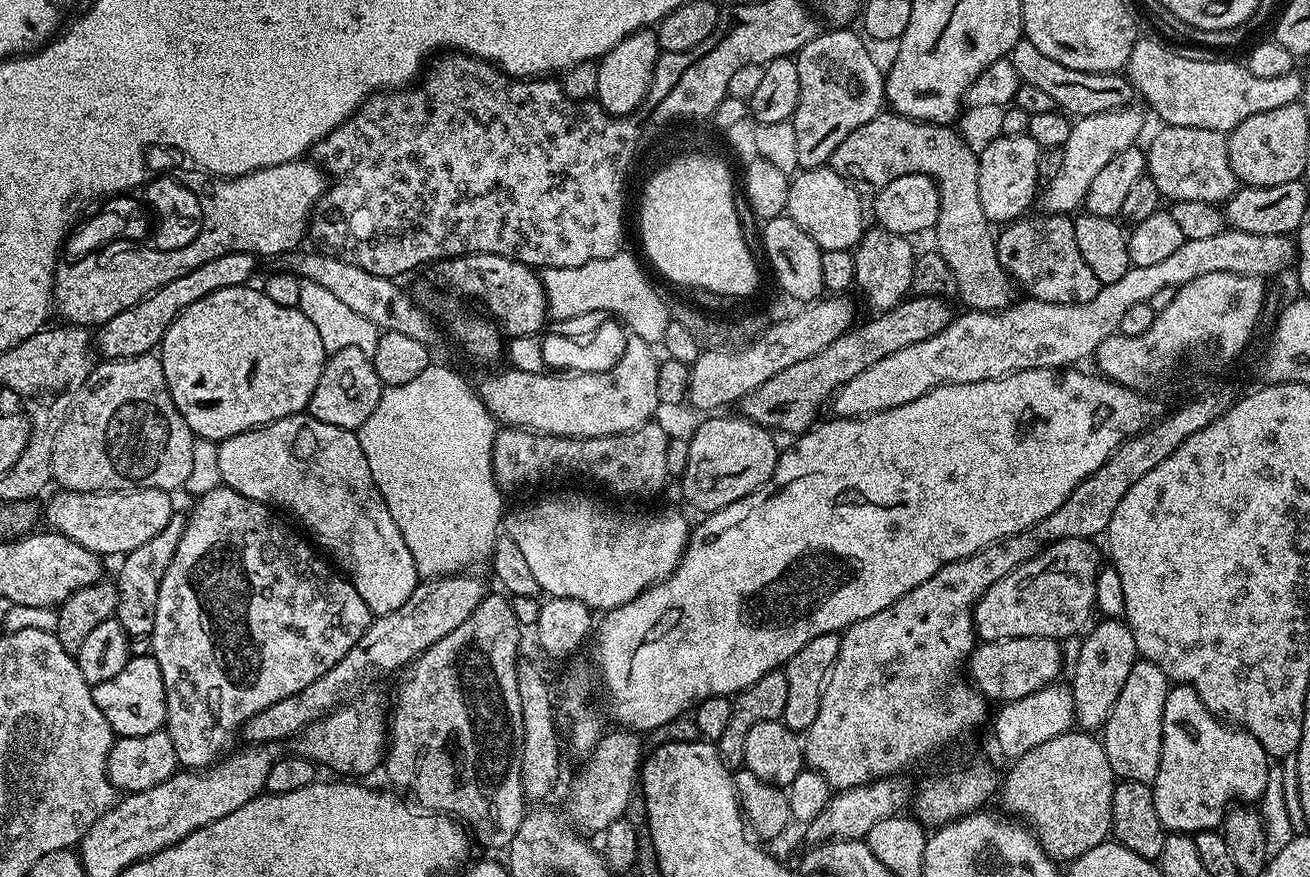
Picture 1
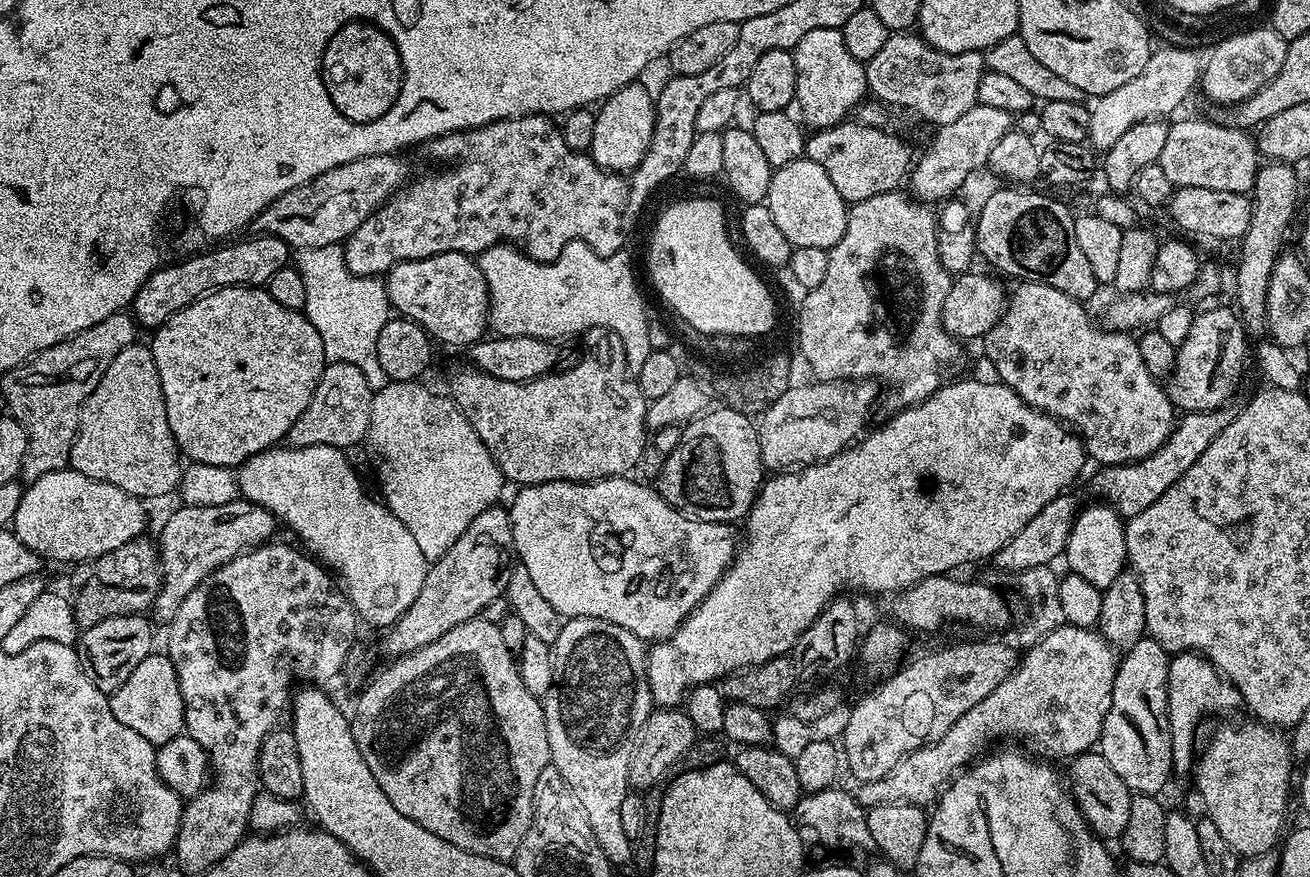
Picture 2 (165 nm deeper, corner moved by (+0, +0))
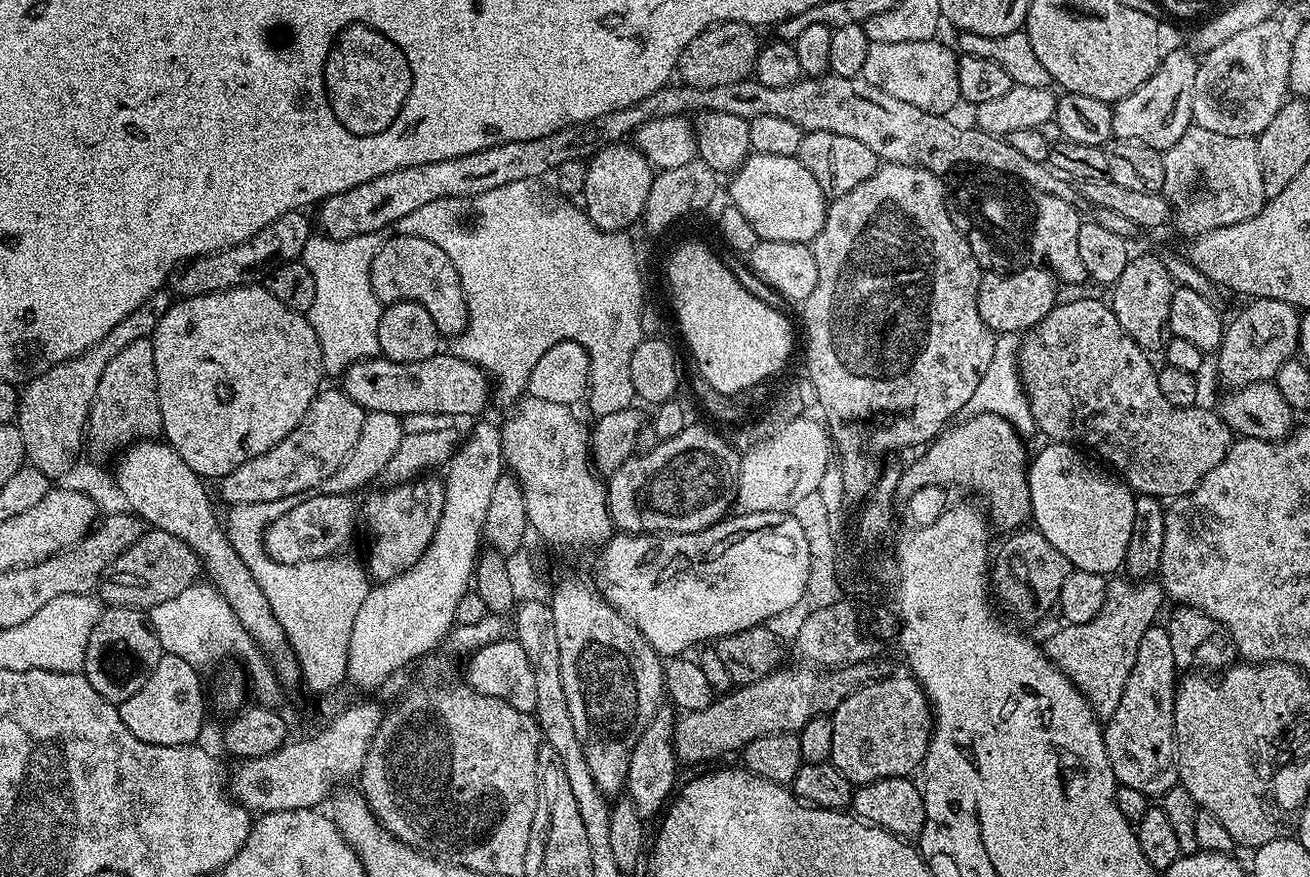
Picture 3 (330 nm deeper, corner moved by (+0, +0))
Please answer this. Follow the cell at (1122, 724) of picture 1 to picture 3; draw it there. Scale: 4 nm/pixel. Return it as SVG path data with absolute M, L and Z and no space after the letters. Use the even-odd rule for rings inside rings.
M1153 626L1146 630L1146 634L1142 634L1142 642L1138 642L1138 658L1134 662L1134 670L1130 670L1130 678L1126 682L1126 690L1122 690L1122 702L1118 702L1118 710L1114 710L1114 714L1106 722L1104 728L1104 741L1106 742L1106 750L1110 758L1110 766L1114 770L1117 781L1123 787L1130 790L1138 790L1144 796L1149 798L1163 797L1166 790L1170 790L1176 783L1178 777L1176 775L1176 739L1172 733L1172 715L1174 714L1174 702L1176 701L1176 686L1178 683L1178 669L1174 662L1174 649L1170 647L1170 634L1167 627Z

